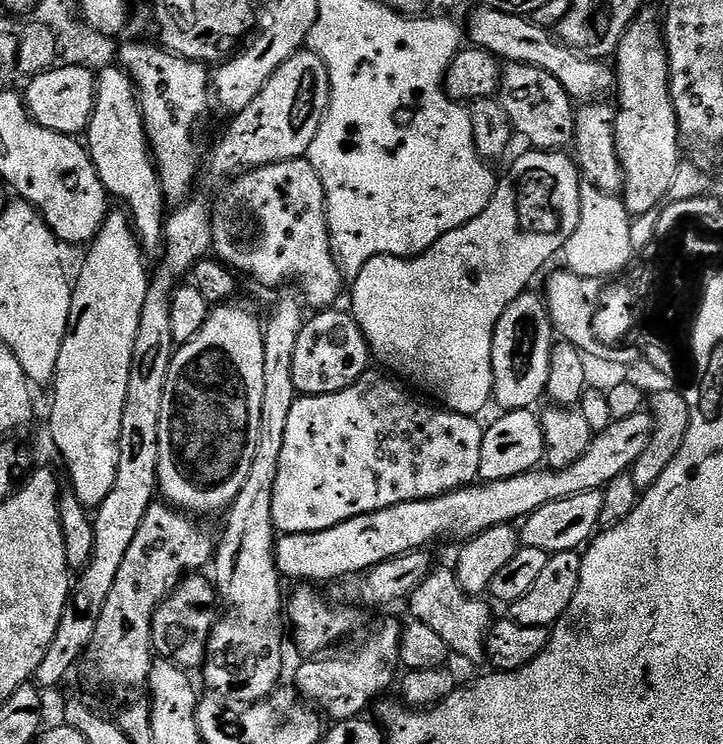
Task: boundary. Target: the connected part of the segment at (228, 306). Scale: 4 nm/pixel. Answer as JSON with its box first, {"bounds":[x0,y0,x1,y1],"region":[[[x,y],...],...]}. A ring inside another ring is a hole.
{"bounds":[157,302,266,514],"region":[[[225,302],[219,306],[213,307],[208,313],[206,322],[202,326],[202,330],[194,337],[193,340],[188,340],[186,343],[179,345],[172,353],[172,361],[170,362],[170,370],[166,378],[166,386],[162,394],[161,420],[158,422],[158,462],[157,462],[157,481],[158,492],[167,503],[173,508],[179,508],[180,511],[189,514],[200,514],[196,512],[220,512],[231,508],[234,498],[238,498],[238,490],[242,490],[242,485],[246,482],[246,477],[250,474],[250,462],[254,462],[254,450],[258,450],[258,430],[262,426],[262,390],[266,390],[266,382],[262,382],[262,370],[264,369],[264,329],[262,320],[259,320],[252,312],[247,312],[244,308],[239,308],[236,302]]]}

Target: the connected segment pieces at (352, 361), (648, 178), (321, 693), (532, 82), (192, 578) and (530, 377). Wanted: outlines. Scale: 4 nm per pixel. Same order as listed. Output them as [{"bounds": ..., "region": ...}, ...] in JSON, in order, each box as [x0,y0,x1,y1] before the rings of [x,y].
[{"bounds":[294,310,370,396],"region":[[[320,310],[313,318],[305,319],[304,329],[298,334],[298,346],[294,346],[294,386],[302,396],[321,396],[346,390],[369,371],[370,353],[364,331],[356,324],[356,317],[347,311]]]},{"bounds":[614,8,682,218],"region":[[[647,8],[632,21],[628,33],[616,47],[614,57],[614,96],[620,99],[616,108],[616,145],[624,171],[622,199],[629,216],[633,218],[644,216],[647,212],[655,213],[669,199],[672,183],[682,163],[682,137],[680,128],[676,125],[672,77],[668,75],[668,46],[664,43],[664,30],[658,16],[656,20],[655,10]]]},{"bounds":[294,620,401,721],"region":[[[384,620],[381,624],[376,624],[372,629],[369,627],[363,633],[364,641],[357,648],[352,648],[348,652],[348,656],[332,656],[336,654],[324,654],[319,658],[308,658],[303,662],[304,665],[296,672],[296,681],[294,687],[301,697],[309,705],[315,706],[325,717],[333,716],[333,721],[354,720],[365,715],[364,712],[368,708],[371,700],[379,701],[384,691],[388,687],[393,687],[394,681],[397,679],[398,671],[401,667],[400,662],[400,629],[401,621]]]},{"bounds":[498,64,577,150],"region":[[[508,64],[500,78],[498,99],[502,106],[506,106],[513,129],[519,135],[521,132],[532,143],[529,145],[533,149],[564,150],[575,141],[577,109],[554,74],[546,74],[546,70],[529,64]]]},{"bounds":[152,574,218,670],"region":[[[189,574],[172,589],[172,593],[165,598],[156,608],[156,613],[152,619],[152,650],[159,659],[168,660],[172,664],[177,664],[179,668],[185,670],[199,669],[204,663],[204,655],[208,652],[208,639],[212,633],[212,628],[218,619],[218,593],[213,581],[204,577],[204,574]]]},{"bounds":[492,290,554,410],"region":[[[532,290],[523,292],[518,299],[510,302],[506,314],[502,314],[502,318],[498,318],[496,329],[494,330],[494,342],[492,343],[492,395],[495,403],[500,403],[501,409],[504,410],[513,408],[531,409],[533,407],[532,403],[539,396],[543,397],[548,390],[554,329],[543,295],[536,293],[535,296],[534,292]]]}]

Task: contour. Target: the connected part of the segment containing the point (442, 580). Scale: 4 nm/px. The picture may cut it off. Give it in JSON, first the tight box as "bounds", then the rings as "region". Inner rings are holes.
{"bounds":[410,567,494,660],"region":[[[433,567],[428,577],[421,582],[410,597],[412,603],[411,619],[426,622],[446,642],[449,653],[465,656],[468,660],[485,659],[484,643],[488,637],[488,629],[494,623],[494,615],[488,609],[487,599],[471,596],[462,590],[455,571],[451,567]]]}

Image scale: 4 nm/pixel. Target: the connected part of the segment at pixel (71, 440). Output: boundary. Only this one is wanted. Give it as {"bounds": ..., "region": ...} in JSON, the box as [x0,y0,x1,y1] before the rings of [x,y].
{"bounds":[48,211,150,510],"region":[[[109,211],[104,217],[102,226],[98,234],[87,245],[88,253],[84,256],[84,265],[80,268],[80,273],[74,276],[72,287],[72,301],[70,302],[70,314],[68,329],[65,338],[62,339],[61,350],[58,353],[55,379],[50,385],[52,391],[52,413],[48,416],[48,432],[52,435],[52,444],[60,451],[60,456],[64,459],[64,464],[68,467],[68,476],[72,479],[71,491],[80,499],[81,504],[89,510],[96,510],[100,507],[107,495],[114,489],[115,479],[118,477],[119,464],[119,436],[122,434],[123,407],[126,406],[127,391],[130,390],[130,366],[134,358],[134,342],[138,338],[138,326],[142,318],[142,306],[146,306],[146,294],[150,283],[150,268],[144,265],[146,253],[140,246],[140,239],[136,237],[136,232],[132,229],[132,218],[127,211]]]}

